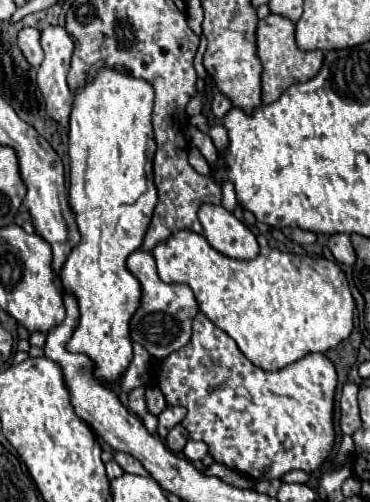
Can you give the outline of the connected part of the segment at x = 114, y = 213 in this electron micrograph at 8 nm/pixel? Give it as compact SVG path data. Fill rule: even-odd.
M100 67L94 79L84 83L74 93L70 113L70 205L74 209L82 241L76 249L72 249L60 273L60 281L64 281L64 285L68 285L68 289L72 289L80 301L80 323L74 329L68 349L72 349L72 353L88 353L88 357L100 365L100 377L108 377L108 383L112 385L116 385L120 373L124 373L132 361L130 317L138 309L142 293L138 279L126 267L126 259L130 253L140 249L158 201L152 177L152 161L156 151L150 121L152 103L154 89L148 81L136 79L128 71Z

